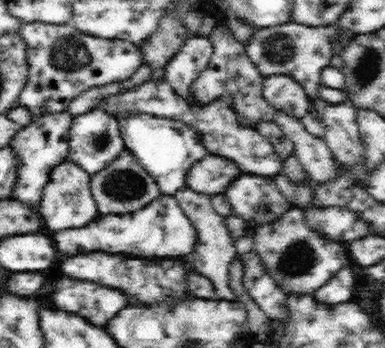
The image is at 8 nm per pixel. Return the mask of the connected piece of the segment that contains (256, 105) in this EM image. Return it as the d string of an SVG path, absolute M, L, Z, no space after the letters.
M217 27L213 29L209 38L213 42L214 52L209 67L193 84L192 88L196 97L207 103L221 95L229 95L232 97L231 107L237 117L237 122L245 128L255 130L259 124L273 122L279 110L265 101L262 94L264 76L251 62L243 44L238 44L225 30L217 30Z

